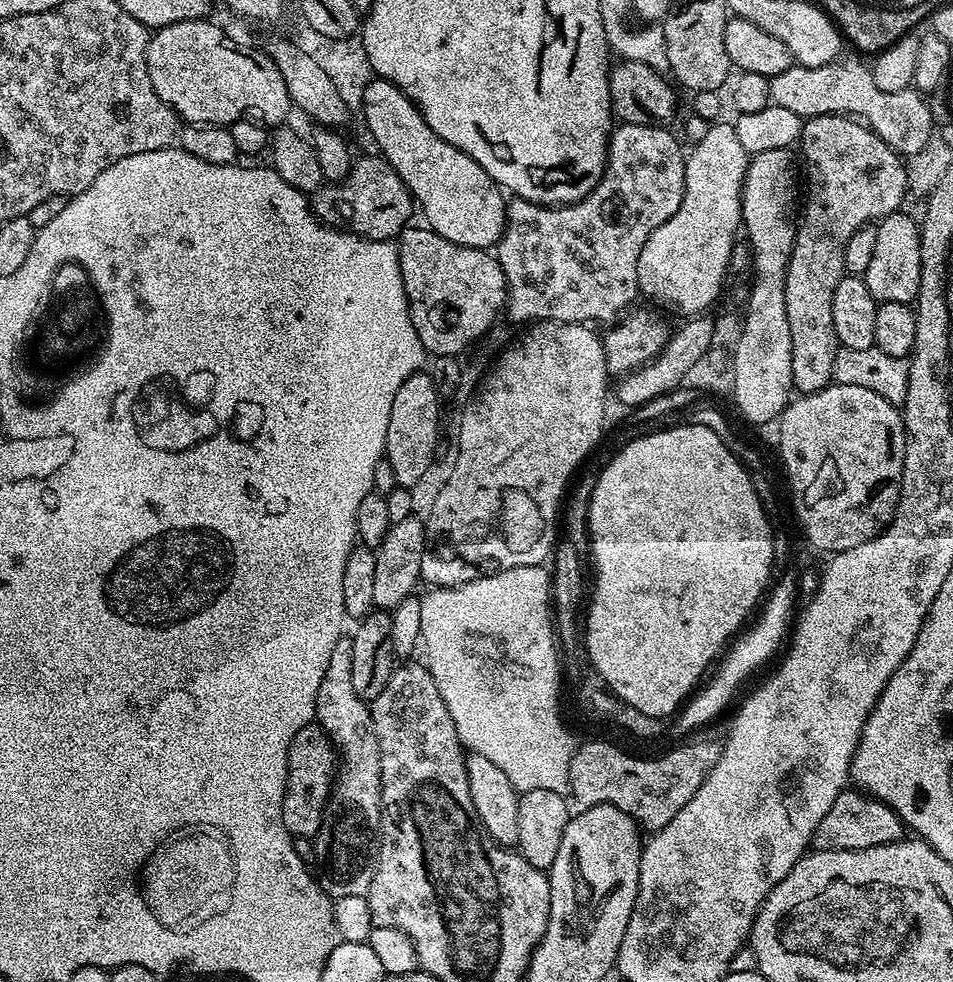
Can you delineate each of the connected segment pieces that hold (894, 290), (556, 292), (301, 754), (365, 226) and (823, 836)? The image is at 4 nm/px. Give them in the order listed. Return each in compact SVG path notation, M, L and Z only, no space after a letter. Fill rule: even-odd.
M907 211L891 212L875 225L876 237L874 238L874 254L870 258L870 266L866 266L862 279L870 290L870 294L877 302L902 302L912 304L918 295L918 286L922 278L922 246L920 245L920 224L912 216L907 216Z
M621 123L613 131L608 141L608 163L604 165L602 178L594 186L594 190L586 198L573 204L563 204L560 208L548 208L544 204L535 204L529 200L512 198L507 201L508 220L504 224L504 233L500 235L500 243L495 245L494 255L504 272L504 283L508 290L506 301L506 316L517 320L520 326L538 320L553 320L563 324L588 324L597 320L603 326L619 321L633 307L632 304L640 292L638 284L638 258L646 240L650 238L658 226L662 226L671 218L682 204L683 188L686 182L686 152L680 149L676 136L664 126L655 124L625 124Z
M315 722L302 726L302 730L294 734L294 742L290 742L286 790L282 798L282 822L294 838L315 837L337 775L338 753L332 739Z
M373 154L361 160L359 157L344 180L321 186L311 197L310 207L322 224L339 226L368 240L392 240L409 227L414 201L411 190L402 178L398 178L394 166L390 166L383 156Z
M845 790L834 802L834 806L826 810L826 818L818 822L812 835L811 847L817 852L866 850L870 846L882 846L899 840L905 832L906 825L893 808L859 790Z

